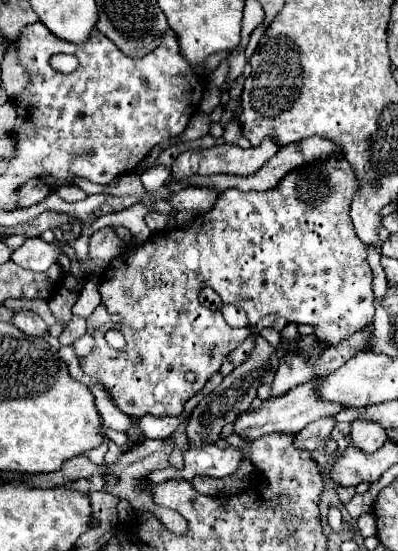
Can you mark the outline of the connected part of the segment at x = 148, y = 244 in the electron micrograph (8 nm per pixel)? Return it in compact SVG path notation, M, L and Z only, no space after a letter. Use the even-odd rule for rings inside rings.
M331 158L293 170L273 190L241 192L231 188L219 194L215 206L203 216L197 216L187 230L173 228L169 232L155 232L141 246L127 248L111 260L99 284L105 310L123 316L119 332L125 336L125 348L111 348L103 338L101 326L93 332L93 352L79 358L81 370L101 382L111 394L113 404L133 418L143 414L179 416L185 402L219 372L229 352L249 336L249 328L231 328L223 320L221 310L205 308L199 302L199 292L205 286L213 288L223 304L241 306L251 324L267 314L279 314L289 322L315 326L315 336L333 346L365 328L373 322L375 296L371 290L373 272L367 262L367 246L355 236L349 216L349 204L357 188L359 182L351 164L345 158ZM187 372L197 376L193 384L185 380Z

